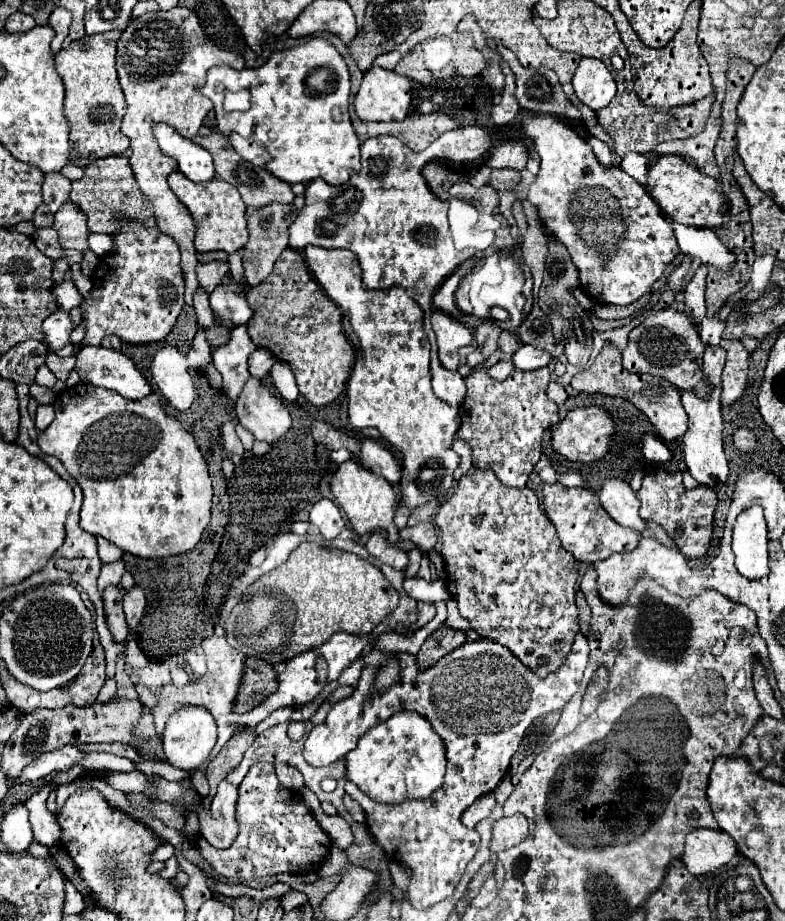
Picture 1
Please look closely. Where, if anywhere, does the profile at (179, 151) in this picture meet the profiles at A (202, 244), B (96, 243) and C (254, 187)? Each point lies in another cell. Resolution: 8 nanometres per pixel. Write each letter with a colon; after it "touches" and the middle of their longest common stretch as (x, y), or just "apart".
A: touches (193, 180)
B: apart
C: touches (209, 154)

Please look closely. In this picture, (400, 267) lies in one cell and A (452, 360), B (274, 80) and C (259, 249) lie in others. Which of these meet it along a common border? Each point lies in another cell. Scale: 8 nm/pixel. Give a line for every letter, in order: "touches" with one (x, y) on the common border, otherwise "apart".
A: touches (430, 321)
B: touches (332, 184)
C: touches (289, 227)

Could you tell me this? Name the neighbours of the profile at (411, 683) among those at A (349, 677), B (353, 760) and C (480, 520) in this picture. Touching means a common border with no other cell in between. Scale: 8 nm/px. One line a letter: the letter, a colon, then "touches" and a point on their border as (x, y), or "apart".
A: touches (360, 672)
B: touches (408, 798)
C: touches (529, 666)

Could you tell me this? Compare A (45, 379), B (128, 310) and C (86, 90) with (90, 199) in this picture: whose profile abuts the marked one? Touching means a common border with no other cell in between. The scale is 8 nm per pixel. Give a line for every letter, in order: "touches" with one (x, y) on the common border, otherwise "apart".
A: apart
B: touches (132, 221)
C: touches (106, 156)

